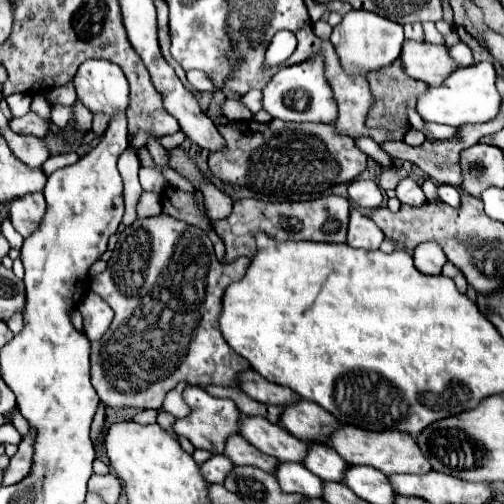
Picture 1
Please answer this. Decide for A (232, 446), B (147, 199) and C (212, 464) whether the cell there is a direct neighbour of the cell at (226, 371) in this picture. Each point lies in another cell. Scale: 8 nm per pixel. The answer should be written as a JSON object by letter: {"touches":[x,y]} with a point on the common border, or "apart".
{"A":"apart","B":{"touches":[148,217]},"C":"apart"}

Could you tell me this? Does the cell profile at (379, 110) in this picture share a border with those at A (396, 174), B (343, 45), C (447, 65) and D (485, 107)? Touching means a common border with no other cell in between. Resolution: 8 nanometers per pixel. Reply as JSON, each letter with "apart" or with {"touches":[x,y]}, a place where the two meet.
{"A":"apart","B":{"touches":[383,66]},"C":{"touches":[411,76]},"D":{"touches":[419,94]}}

